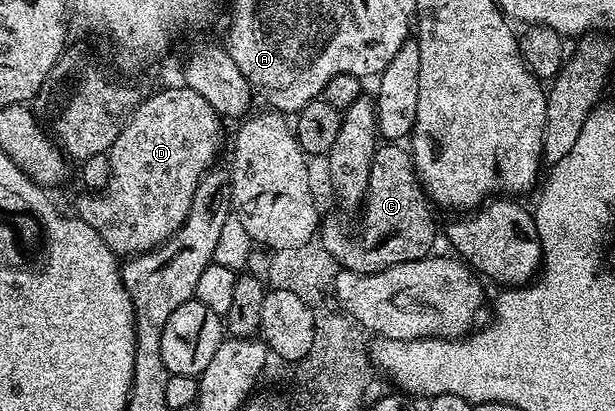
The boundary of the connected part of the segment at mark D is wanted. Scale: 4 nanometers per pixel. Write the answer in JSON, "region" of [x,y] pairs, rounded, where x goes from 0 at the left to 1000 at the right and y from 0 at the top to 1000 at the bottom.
{"region":[[[301,207],[233,238],[174,370],[176,436],[159,467],[125,484],[125,530],[154,557],[195,625],[249,611],[270,591],[304,533],[324,440],[354,377],[359,297],[350,260]]]}

